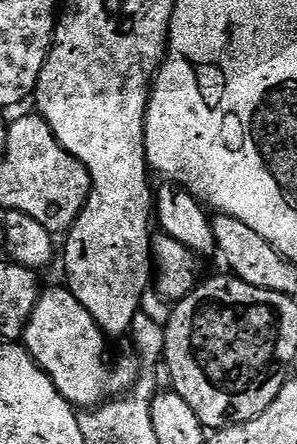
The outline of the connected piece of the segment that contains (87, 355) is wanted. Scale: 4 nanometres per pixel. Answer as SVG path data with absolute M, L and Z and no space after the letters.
M68 288L61 290L49 290L38 297L33 309L28 311L29 323L25 326L25 339L23 345L45 371L49 379L56 384L59 391L68 402L78 407L85 398L92 398L93 394L108 396L109 392L125 388L129 382L133 382L133 364L123 362L121 368L114 372L105 362L107 346L105 350L106 335L97 327L96 320L75 300L75 296Z

